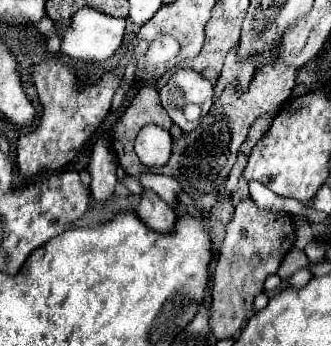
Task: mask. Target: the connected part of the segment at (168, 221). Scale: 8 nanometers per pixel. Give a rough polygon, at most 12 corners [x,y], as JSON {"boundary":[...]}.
{"boundary":[[142,190],[136,214],[148,228],[170,232],[174,210],[156,192]]}

